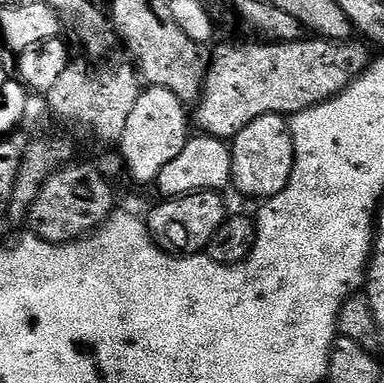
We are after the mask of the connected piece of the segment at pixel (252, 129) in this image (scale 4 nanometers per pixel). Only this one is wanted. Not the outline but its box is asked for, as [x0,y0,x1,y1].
[230,115,294,201]

